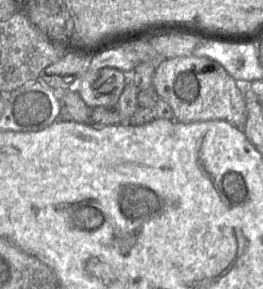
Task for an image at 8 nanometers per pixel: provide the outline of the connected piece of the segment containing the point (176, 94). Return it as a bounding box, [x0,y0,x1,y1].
[152,55,247,129]

